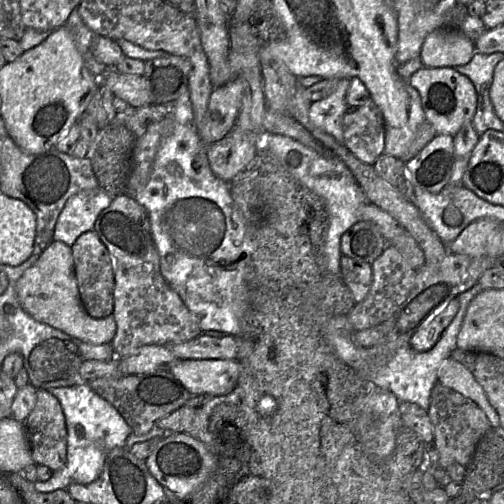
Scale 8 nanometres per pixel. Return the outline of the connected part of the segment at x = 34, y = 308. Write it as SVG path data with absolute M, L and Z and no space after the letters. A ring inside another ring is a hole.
M54 240L23 273L15 288L22 308L32 318L84 343L95 346L108 344L116 334L117 326L112 314L105 318L94 318L85 310L80 299L72 249L64 242Z

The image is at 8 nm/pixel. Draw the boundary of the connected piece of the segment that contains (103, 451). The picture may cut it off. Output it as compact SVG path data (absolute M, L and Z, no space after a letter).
M75 375L73 379L59 379L43 383L39 388L48 390L59 401L67 429L66 463L61 469L52 471L52 475L47 481L33 483L39 492L49 493L58 489L66 489L73 483L92 483L101 474L108 453L114 448L126 446L126 439L132 434L132 429L124 418L107 400L91 388L90 383L84 382L64 387L72 385L78 380L79 377Z

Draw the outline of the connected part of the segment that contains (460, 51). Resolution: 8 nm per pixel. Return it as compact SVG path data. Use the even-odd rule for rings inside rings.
M440 28L428 35L420 57L429 68L455 68L469 63L476 52L476 43L461 29Z

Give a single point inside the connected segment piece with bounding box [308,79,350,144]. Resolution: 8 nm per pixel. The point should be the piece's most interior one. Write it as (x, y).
(326, 114)

